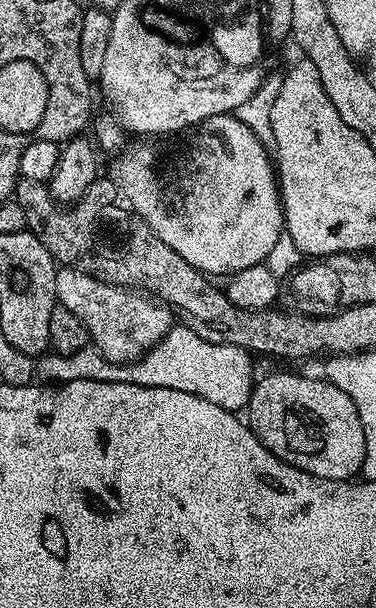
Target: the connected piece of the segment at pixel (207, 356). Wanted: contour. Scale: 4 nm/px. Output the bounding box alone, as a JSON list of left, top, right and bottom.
[35,323,254,414]

